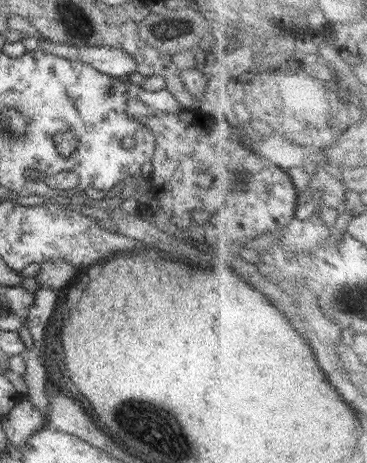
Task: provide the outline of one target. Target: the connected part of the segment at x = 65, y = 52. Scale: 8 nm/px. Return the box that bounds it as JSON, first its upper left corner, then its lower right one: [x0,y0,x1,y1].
[38,39,138,78]

